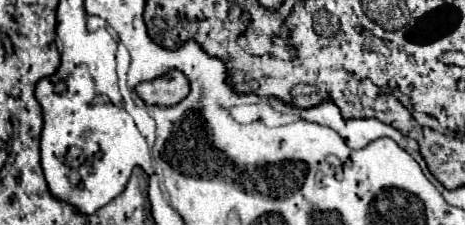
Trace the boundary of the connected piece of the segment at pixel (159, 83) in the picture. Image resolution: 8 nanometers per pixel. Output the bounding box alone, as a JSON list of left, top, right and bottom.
[137,69,189,105]

